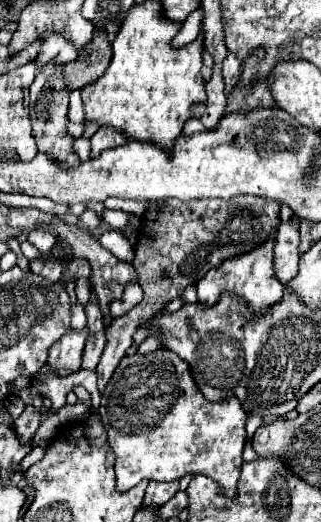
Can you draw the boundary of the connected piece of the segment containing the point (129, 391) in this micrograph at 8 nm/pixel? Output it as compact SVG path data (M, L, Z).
M155 350L153 354L125 356L113 372L109 384L101 394L99 416L109 434L109 444L117 456L115 474L117 488L127 492L143 478L157 482L171 482L185 474L205 474L217 480L227 496L237 496L237 482L241 474L241 454L245 446L245 420L247 414L235 396L209 402L195 384L189 364L179 360L169 350Z

